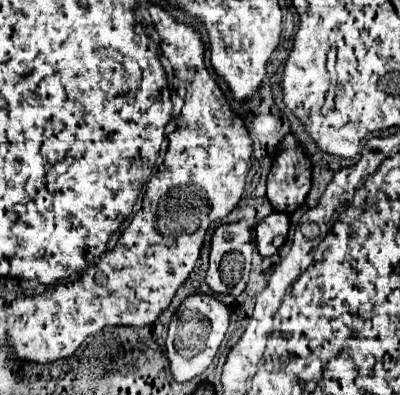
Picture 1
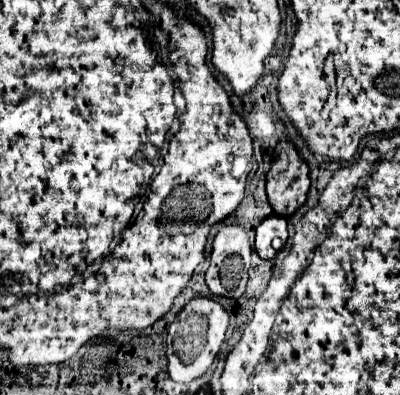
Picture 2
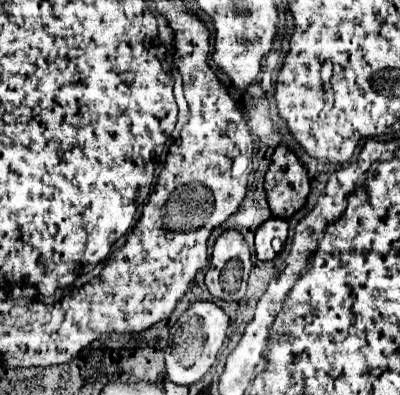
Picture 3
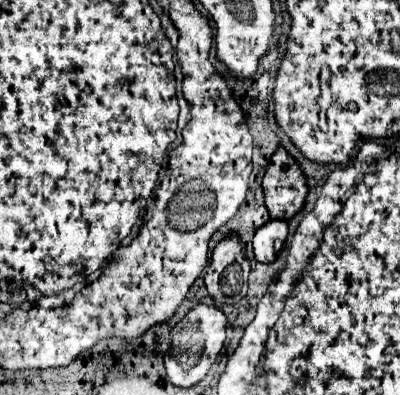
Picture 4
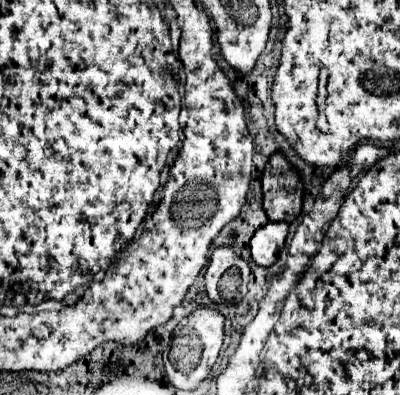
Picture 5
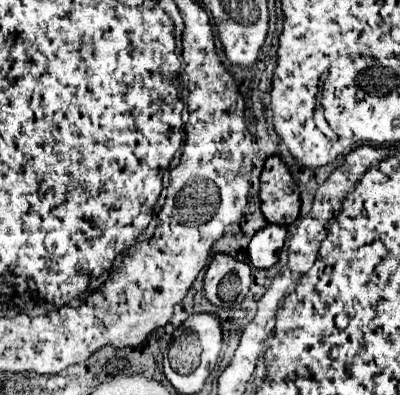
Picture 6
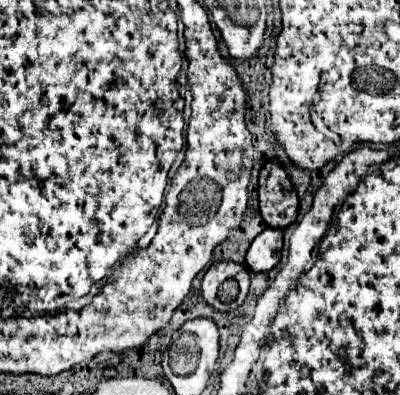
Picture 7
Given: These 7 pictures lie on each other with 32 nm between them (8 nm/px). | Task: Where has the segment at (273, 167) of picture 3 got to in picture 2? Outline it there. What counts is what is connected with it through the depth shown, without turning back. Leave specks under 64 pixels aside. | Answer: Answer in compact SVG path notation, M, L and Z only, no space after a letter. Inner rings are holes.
M280 140L272 168L266 176L266 194L274 214L290 218L304 202L310 190L310 168L292 140Z

